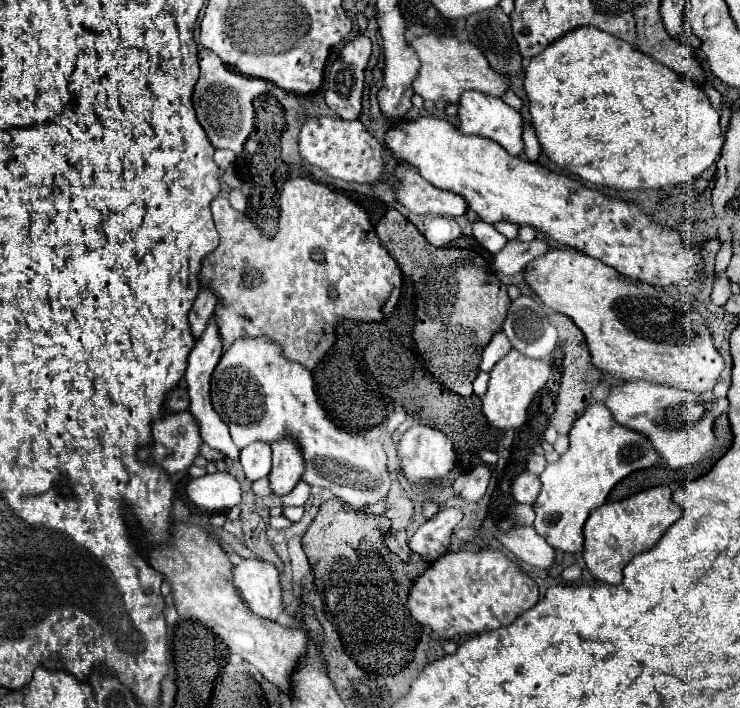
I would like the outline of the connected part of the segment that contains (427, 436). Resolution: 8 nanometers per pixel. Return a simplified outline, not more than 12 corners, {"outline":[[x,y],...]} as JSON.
{"outline":[[415,424],[397,442],[407,482],[443,480],[455,468],[451,440]]}

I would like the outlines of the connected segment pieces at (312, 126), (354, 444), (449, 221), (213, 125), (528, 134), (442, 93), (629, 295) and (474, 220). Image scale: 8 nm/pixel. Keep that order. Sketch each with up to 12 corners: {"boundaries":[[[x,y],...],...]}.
{"boundaries":[[[309,118],[305,162],[347,182],[373,184],[383,148],[361,120]],[[235,340],[211,400],[237,448],[293,436],[303,480],[353,508],[391,478],[339,430],[313,374],[273,340]],[[425,216],[423,236],[433,246],[447,246],[461,236],[453,218]],[[199,52],[197,120],[215,148],[239,154],[265,80]],[[523,120],[525,156],[535,162],[541,152],[539,140]],[[419,36],[413,90],[459,104],[509,88],[481,50],[457,36]],[[571,248],[523,276],[619,380],[705,392],[701,314]],[[473,210],[467,220],[473,224],[473,238],[497,254],[507,244],[493,224],[481,220]]]}

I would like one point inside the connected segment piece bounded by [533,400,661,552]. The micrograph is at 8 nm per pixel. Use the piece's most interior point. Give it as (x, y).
(601, 452)

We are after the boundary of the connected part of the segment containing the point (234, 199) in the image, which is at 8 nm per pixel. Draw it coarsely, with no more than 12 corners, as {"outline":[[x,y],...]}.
{"outline":[[231,190],[229,200],[237,212],[247,212],[249,200],[239,192]]}

